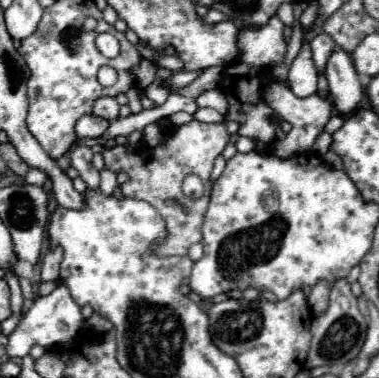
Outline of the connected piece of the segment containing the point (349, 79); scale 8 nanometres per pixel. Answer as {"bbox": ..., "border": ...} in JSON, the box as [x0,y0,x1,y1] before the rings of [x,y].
{"bbox":[325,48,363,116],"border":[[[333,48],[325,74],[329,80],[329,92],[337,112],[343,116],[351,114],[363,96],[363,86],[353,68],[351,56],[345,54],[345,50]]]}

